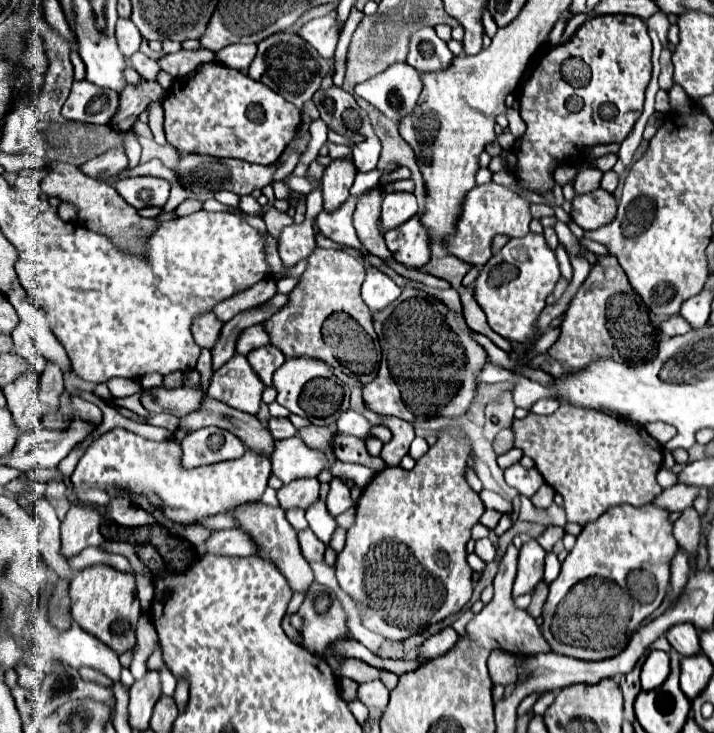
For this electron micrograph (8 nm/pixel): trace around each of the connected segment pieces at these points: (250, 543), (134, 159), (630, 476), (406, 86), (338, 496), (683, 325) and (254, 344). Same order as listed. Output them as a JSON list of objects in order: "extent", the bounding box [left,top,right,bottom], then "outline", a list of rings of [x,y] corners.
[{"extent":[204,528,258,556],"outline":[[[240,528],[216,530],[204,544],[204,552],[224,554],[224,556],[254,556],[258,554],[258,544]]]},{"extent":[124,130,140,168],"outline":[[[130,130],[130,132],[126,134],[126,144],[124,144],[124,148],[126,148],[126,154],[128,154],[128,158],[130,158],[130,168],[136,166],[136,164],[140,162],[140,144],[138,144],[138,140],[136,140],[136,132],[134,132],[134,130]]]},{"extent":[512,404,664,526],"outline":[[[562,404],[552,416],[536,416],[530,412],[524,420],[514,420],[512,432],[514,446],[530,456],[536,462],[536,468],[544,476],[546,484],[564,496],[568,522],[578,522],[584,526],[588,522],[594,522],[612,506],[644,506],[662,492],[656,482],[656,474],[662,468],[664,448],[644,430],[644,426],[606,416],[602,412],[588,412],[588,408],[576,408],[574,404]]]},{"extent":[354,62,422,122],"outline":[[[402,62],[392,64],[392,68],[386,68],[386,72],[358,84],[354,92],[374,104],[390,120],[400,122],[416,106],[422,92],[422,80],[408,62]]]},{"extent":[326,478,352,516],"outline":[[[334,478],[330,482],[330,492],[328,492],[328,500],[326,500],[326,508],[330,516],[338,516],[342,512],[346,512],[352,506],[352,498],[350,498],[350,488],[348,484],[344,484],[342,478]]]},{"extent":[660,316,692,336],"outline":[[[672,316],[670,320],[664,320],[662,324],[660,324],[660,332],[664,334],[664,336],[678,336],[678,334],[686,334],[686,332],[690,332],[692,330],[692,326],[682,318],[682,316]]]},{"extent":[236,324,270,356],"outline":[[[256,324],[256,326],[252,326],[252,328],[248,328],[248,330],[244,330],[240,334],[238,344],[236,344],[236,350],[246,356],[250,350],[260,348],[260,346],[266,346],[266,344],[270,344],[270,336],[268,336],[264,324]]]}]

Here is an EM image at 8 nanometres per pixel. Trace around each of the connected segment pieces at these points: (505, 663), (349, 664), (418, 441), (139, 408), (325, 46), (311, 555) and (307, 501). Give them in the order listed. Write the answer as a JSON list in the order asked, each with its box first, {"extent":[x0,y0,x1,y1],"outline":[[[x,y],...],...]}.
[{"extent":[488,650,520,686],"outline":[[[504,650],[490,652],[490,656],[488,656],[488,670],[490,670],[492,682],[494,684],[502,684],[502,686],[514,684],[518,680],[518,674],[520,674],[516,656],[512,656],[512,654],[504,652]]]},{"extent":[338,658,380,684],"outline":[[[348,658],[348,660],[342,660],[342,668],[340,668],[338,676],[340,678],[350,678],[350,680],[354,680],[358,684],[364,684],[368,680],[378,680],[380,678],[380,670],[368,666],[362,660]]]},{"extent":[410,438,428,460],"outline":[[[414,438],[414,442],[412,442],[412,446],[410,446],[410,456],[414,458],[414,460],[418,460],[420,456],[424,456],[426,454],[426,450],[428,450],[428,444],[426,444],[426,440],[424,438]]]},{"extent":[110,389,150,419],"outline":[[[142,389],[139,393],[136,393],[132,396],[119,399],[112,398],[110,401],[120,407],[124,407],[133,411],[144,419],[148,419],[150,417],[150,413],[141,405],[140,402],[141,395],[143,395],[147,391],[148,390],[146,389]]]},{"extent":[296,10,338,58],"outline":[[[336,10],[322,18],[314,18],[304,24],[304,28],[298,28],[296,34],[300,34],[302,40],[312,44],[324,58],[334,56],[336,42],[338,42],[338,28],[336,28]]]},{"extent":[298,528,326,562],"outline":[[[308,528],[308,530],[302,530],[302,532],[298,534],[298,540],[300,540],[302,554],[304,554],[304,558],[306,558],[308,562],[314,562],[314,560],[322,562],[322,560],[324,560],[326,544],[320,542],[320,540],[316,538],[316,534],[314,534],[310,528]]]},{"extent":[276,478,320,510],"outline":[[[300,478],[282,486],[276,492],[276,498],[280,502],[280,508],[284,510],[290,508],[308,510],[318,500],[318,490],[320,490],[320,482],[316,478]]]}]

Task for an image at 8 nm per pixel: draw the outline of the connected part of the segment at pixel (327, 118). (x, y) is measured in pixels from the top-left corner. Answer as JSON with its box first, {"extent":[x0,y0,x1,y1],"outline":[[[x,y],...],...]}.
{"extent":[314,88,358,136],"outline":[[[328,88],[328,90],[318,90],[314,94],[314,104],[316,108],[320,110],[320,118],[328,124],[330,130],[342,134],[342,136],[352,136],[352,130],[346,128],[344,120],[342,120],[342,114],[348,110],[348,108],[358,108],[356,100],[352,94],[348,94],[346,90],[342,88]]]}

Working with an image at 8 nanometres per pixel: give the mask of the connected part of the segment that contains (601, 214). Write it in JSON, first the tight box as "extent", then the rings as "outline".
{"extent":[572,188,616,230],"outline":[[[602,188],[584,196],[574,196],[572,218],[582,230],[596,230],[616,218],[616,200]]]}

